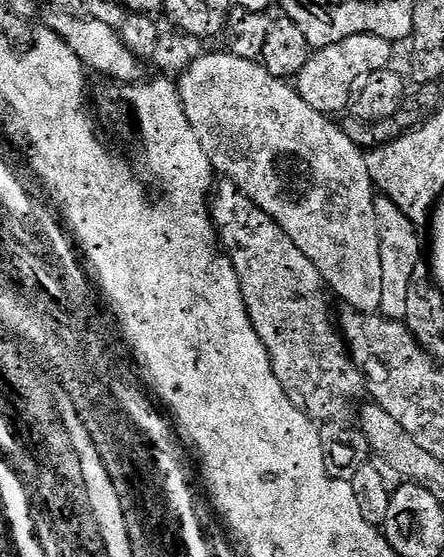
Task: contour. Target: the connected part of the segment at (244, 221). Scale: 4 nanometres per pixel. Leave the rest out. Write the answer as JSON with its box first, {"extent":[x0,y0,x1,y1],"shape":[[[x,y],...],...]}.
{"extent":[209,179,365,423],"shape":[[[223,179],[223,180],[220,180],[220,182],[221,182],[220,185],[218,182],[218,184],[214,186],[213,192],[210,194],[210,197],[209,197],[209,208],[211,211],[211,220],[215,222],[215,228],[217,230],[217,237],[218,237],[218,240],[221,242],[222,248],[225,250],[225,253],[226,253],[225,248],[227,248],[227,253],[229,256],[231,256],[231,261],[229,261],[230,268],[234,269],[235,274],[239,276],[239,286],[241,287],[241,295],[243,296],[243,302],[245,303],[245,307],[247,308],[247,315],[249,319],[251,320],[251,325],[253,326],[253,328],[255,328],[257,335],[261,339],[261,343],[263,344],[263,346],[266,347],[268,356],[271,357],[271,370],[274,371],[275,378],[277,378],[278,381],[281,383],[281,387],[283,388],[283,390],[287,392],[287,398],[289,398],[290,401],[295,404],[295,407],[297,409],[302,409],[303,412],[306,413],[308,417],[314,419],[316,422],[319,422],[319,423],[330,422],[332,418],[334,418],[331,416],[333,416],[334,413],[341,412],[342,409],[346,407],[347,401],[355,401],[358,399],[359,396],[363,397],[365,393],[365,388],[364,388],[363,375],[362,373],[360,373],[359,368],[356,367],[355,362],[351,360],[350,352],[341,336],[340,330],[337,328],[336,322],[333,320],[333,313],[331,317],[331,309],[329,306],[327,306],[327,297],[329,298],[329,293],[328,293],[328,290],[325,288],[324,279],[321,276],[321,274],[319,274],[319,272],[317,271],[317,267],[313,267],[313,263],[309,259],[305,259],[305,255],[301,252],[299,248],[296,247],[296,245],[293,243],[293,239],[289,239],[289,235],[285,235],[285,231],[281,228],[281,226],[279,226],[278,223],[274,221],[274,219],[272,219],[271,216],[269,216],[268,213],[266,213],[265,211],[261,211],[259,208],[257,208],[257,206],[253,204],[253,202],[249,200],[249,198],[247,198],[246,195],[244,195],[242,191],[240,191],[239,188],[236,187],[236,185],[232,185],[230,181]]]}

